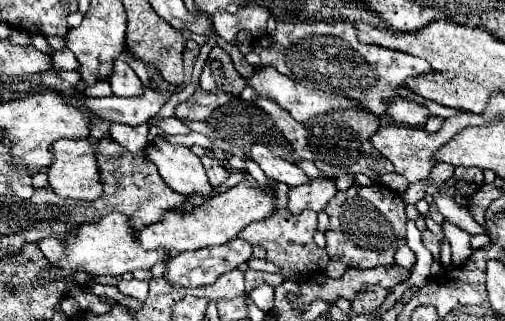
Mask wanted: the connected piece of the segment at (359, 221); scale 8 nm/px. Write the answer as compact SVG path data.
M383 184L351 186L349 190L343 190L337 194L337 198L333 198L325 212L331 220L331 226L325 232L325 250L333 260L339 260L351 268L367 270L375 266L393 266L397 248L407 242L405 202L397 192L389 190Z

